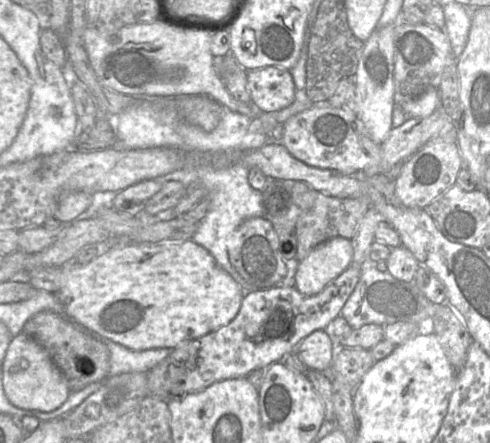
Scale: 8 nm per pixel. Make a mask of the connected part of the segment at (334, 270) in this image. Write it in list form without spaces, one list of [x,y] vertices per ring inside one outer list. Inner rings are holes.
[[[333,237],[313,248],[296,267],[295,288],[304,295],[323,290],[352,264],[349,239]]]

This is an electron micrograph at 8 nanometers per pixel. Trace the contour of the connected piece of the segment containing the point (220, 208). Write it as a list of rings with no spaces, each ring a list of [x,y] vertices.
[[[236,162],[226,168],[213,169],[209,166],[187,165],[182,169],[171,172],[163,177],[155,178],[162,181],[178,181],[186,187],[192,184],[202,184],[209,192],[209,210],[198,223],[198,228],[192,241],[204,247],[215,259],[217,264],[229,275],[232,274],[235,282],[246,291],[254,291],[252,285],[246,282],[232,267],[227,251],[227,240],[232,232],[245,220],[263,216],[262,192],[251,187],[248,182],[248,168],[241,162]]]

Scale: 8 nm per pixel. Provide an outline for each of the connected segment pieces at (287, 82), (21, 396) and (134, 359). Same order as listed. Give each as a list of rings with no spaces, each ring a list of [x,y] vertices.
[[[266,66],[247,71],[247,87],[252,103],[263,112],[279,111],[294,102],[294,81],[285,68]]]
[[[24,333],[12,338],[1,366],[1,372],[7,399],[21,409],[52,412],[60,407],[70,394],[65,378],[46,349]]]
[[[108,339],[105,342],[110,352],[107,378],[123,373],[147,372],[168,357],[172,351],[169,348],[131,350]]]

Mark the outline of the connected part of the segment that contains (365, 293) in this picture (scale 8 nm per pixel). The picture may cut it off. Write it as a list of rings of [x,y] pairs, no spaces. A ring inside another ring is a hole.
[[[364,261],[359,281],[341,310],[341,316],[352,329],[367,324],[386,325],[396,322],[413,322],[427,327],[427,321],[436,314],[440,305],[430,301],[414,282],[396,279],[388,272],[376,268],[376,262]]]

